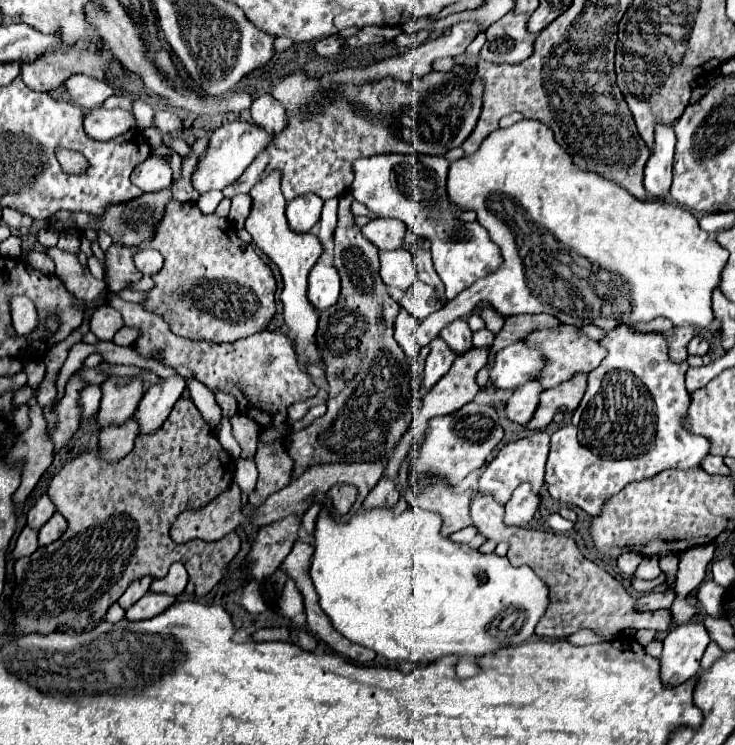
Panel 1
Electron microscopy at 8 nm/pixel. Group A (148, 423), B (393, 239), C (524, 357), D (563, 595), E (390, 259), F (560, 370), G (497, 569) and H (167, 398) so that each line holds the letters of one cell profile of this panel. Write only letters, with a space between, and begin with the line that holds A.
A H
B
C
D
E
F
G

